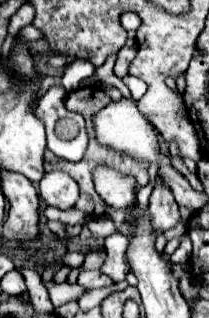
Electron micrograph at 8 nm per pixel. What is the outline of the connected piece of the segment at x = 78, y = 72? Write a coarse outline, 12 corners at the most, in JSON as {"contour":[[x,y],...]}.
{"contour":[[76,60],[66,68],[62,86],[72,92],[94,74],[94,64]]}

